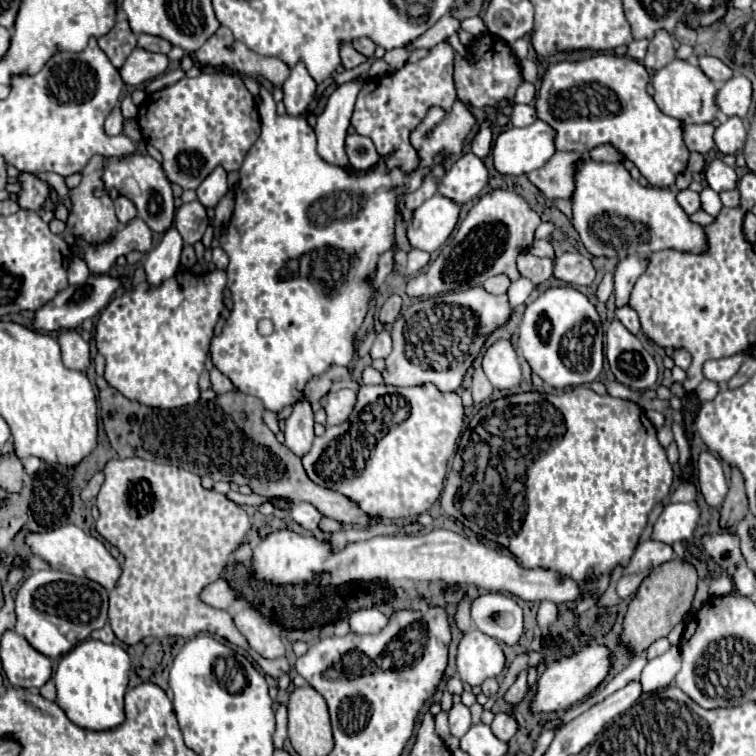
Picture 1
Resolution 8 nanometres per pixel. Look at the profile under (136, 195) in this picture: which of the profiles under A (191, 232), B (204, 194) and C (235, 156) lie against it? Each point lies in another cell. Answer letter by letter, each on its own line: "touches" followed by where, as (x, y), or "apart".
A: touches (174, 215)
B: apart
C: touches (165, 174)

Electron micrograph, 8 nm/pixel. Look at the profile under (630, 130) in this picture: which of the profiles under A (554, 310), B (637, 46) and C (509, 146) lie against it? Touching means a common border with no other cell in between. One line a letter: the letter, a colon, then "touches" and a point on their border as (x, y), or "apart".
A: apart
B: touches (633, 59)
C: touches (553, 129)

